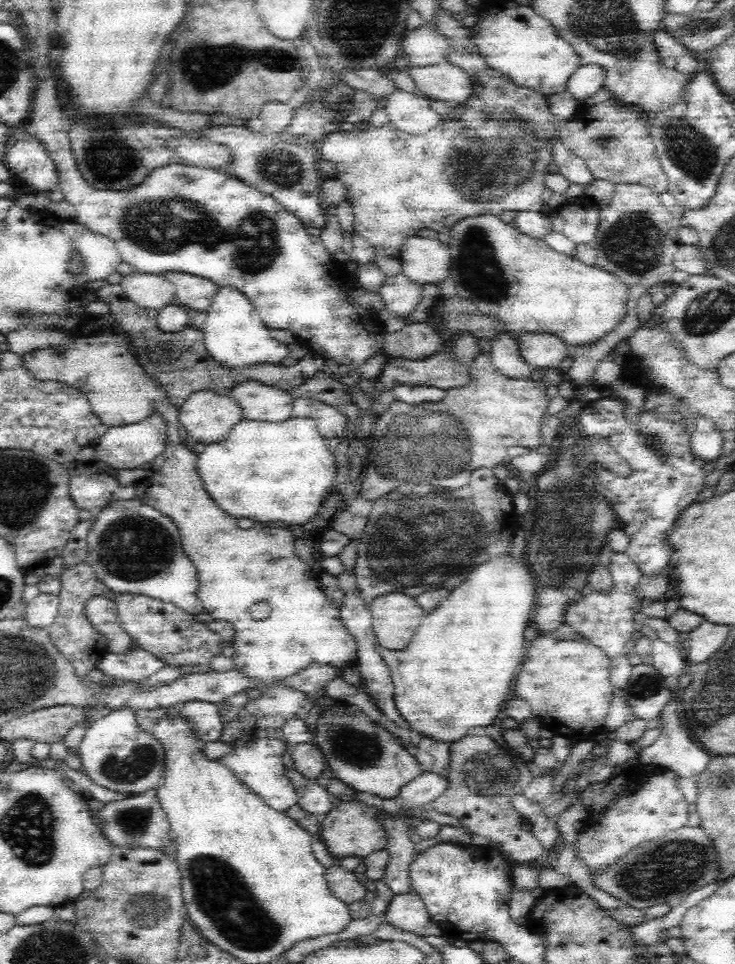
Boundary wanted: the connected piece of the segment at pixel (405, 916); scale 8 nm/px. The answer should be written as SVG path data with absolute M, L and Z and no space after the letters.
M414 892L394 894L382 920L418 936L441 936L438 924L430 918L424 901Z

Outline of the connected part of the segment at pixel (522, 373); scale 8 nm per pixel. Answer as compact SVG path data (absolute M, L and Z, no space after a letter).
M498 334L490 341L491 361L494 366L507 377L530 379L533 368L522 358L520 347L514 335Z

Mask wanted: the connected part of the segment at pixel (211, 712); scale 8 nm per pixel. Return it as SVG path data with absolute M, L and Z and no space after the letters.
M186 702L182 708L175 709L194 729L194 735L204 742L216 742L220 740L220 734L224 730L220 706L212 702Z

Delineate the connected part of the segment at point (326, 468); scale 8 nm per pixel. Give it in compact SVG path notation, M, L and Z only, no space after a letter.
M290 417L278 422L242 419L224 440L207 444L197 455L197 473L210 498L229 516L250 518L255 523L278 520L289 527L298 525L302 528L312 517L319 516L321 504L334 490L335 472L334 455L312 418Z

